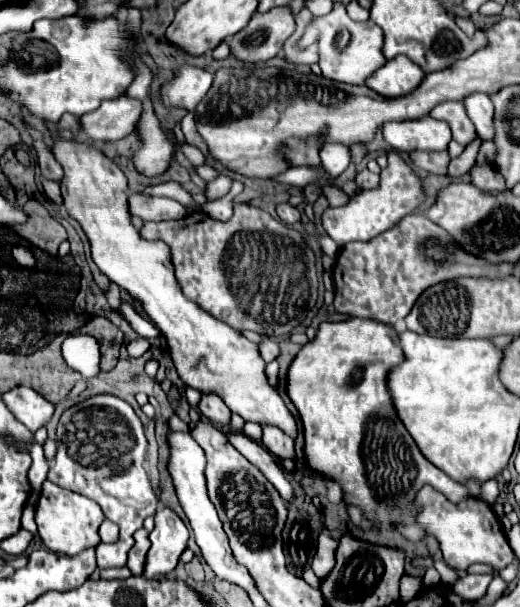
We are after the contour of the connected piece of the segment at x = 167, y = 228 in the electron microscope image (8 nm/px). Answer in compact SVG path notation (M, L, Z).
M234 204L234 216L226 222L212 220L204 212L192 212L180 220L146 222L140 232L144 238L164 240L170 246L182 292L202 310L236 330L248 328L264 336L286 336L306 320L308 312L316 304L318 278L314 250L306 244L302 232L256 206Z

